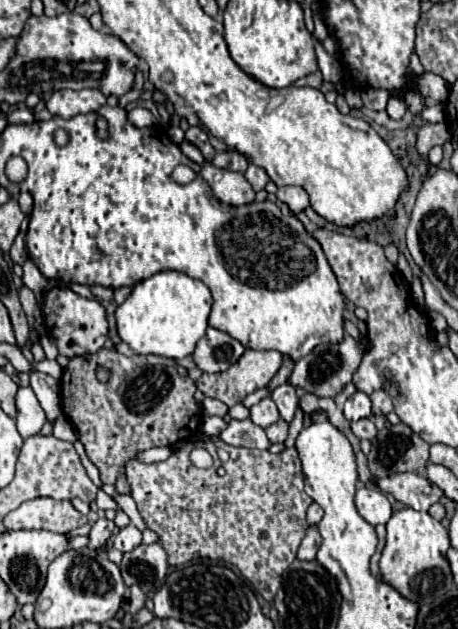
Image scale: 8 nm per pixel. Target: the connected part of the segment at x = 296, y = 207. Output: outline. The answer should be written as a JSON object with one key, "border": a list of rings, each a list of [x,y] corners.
{"border":[[[298,185],[280,187],[276,195],[278,195],[278,199],[280,199],[282,203],[286,203],[286,205],[290,207],[292,213],[300,213],[300,211],[304,211],[304,209],[310,205],[308,193],[306,193],[302,187],[298,187]]]}

